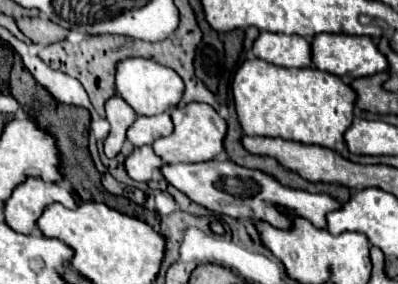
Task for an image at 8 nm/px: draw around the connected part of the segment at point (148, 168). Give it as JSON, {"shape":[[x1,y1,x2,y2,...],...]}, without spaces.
{"shape":[[149,145,135,147,131,155,125,157,125,171,135,181,149,181,159,175,159,169,163,161,153,153]]}

